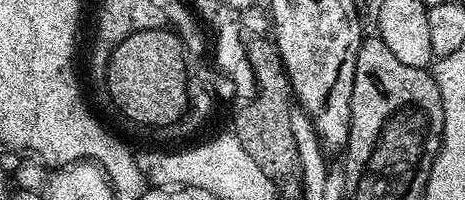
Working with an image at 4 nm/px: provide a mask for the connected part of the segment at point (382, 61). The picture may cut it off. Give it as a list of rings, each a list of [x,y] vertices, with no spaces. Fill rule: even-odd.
[[[372,34],[365,35],[360,41],[358,57],[355,58],[355,78],[364,84],[372,80],[372,84],[376,84],[376,92],[380,92],[380,96],[388,96],[392,104],[400,104],[401,112],[404,112],[404,104],[408,104],[409,112],[424,112],[424,116],[432,116],[432,132],[428,132],[428,152],[437,155],[444,139],[444,99],[438,90],[435,75],[428,68],[412,72],[412,66],[401,62],[379,35]],[[384,84],[412,86],[412,100],[400,100],[400,96],[392,96],[392,92],[388,92]]]

